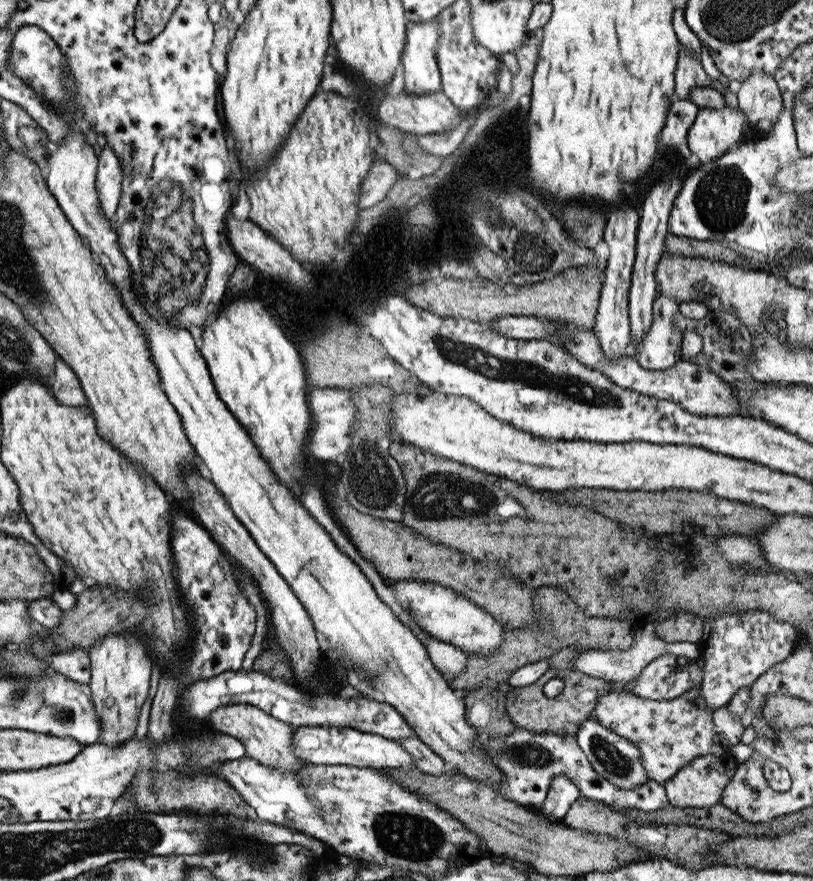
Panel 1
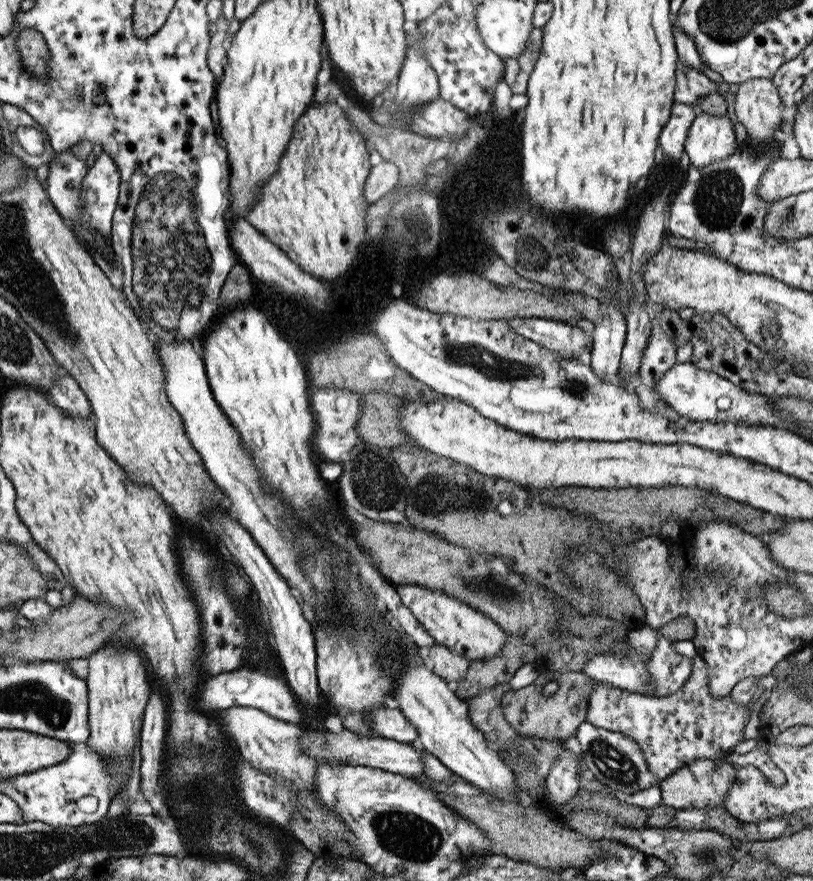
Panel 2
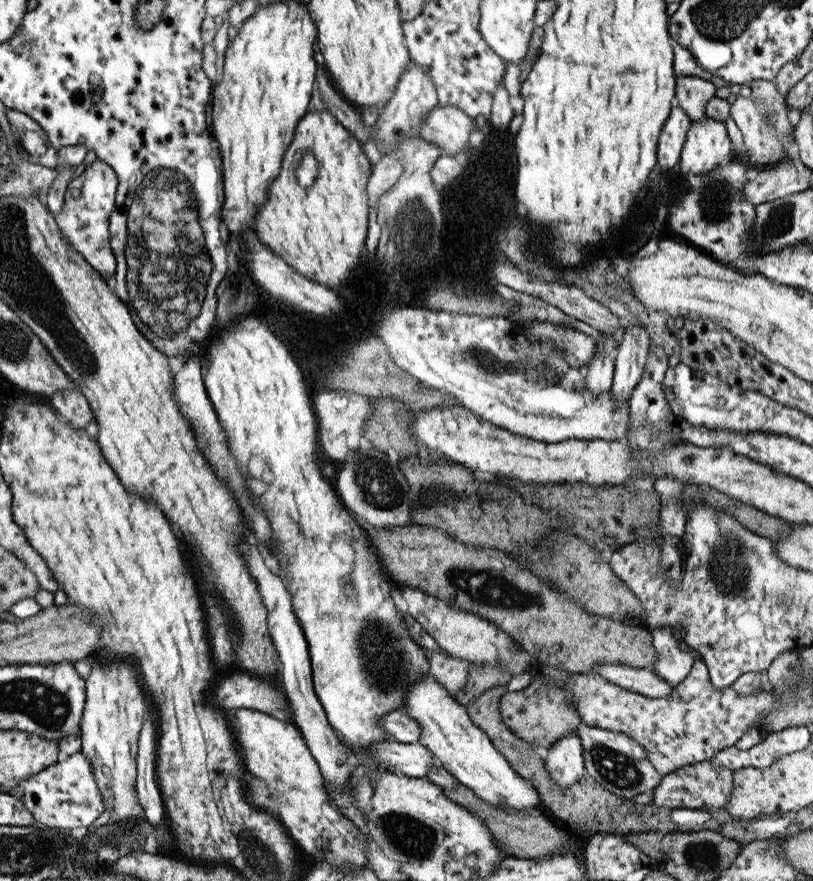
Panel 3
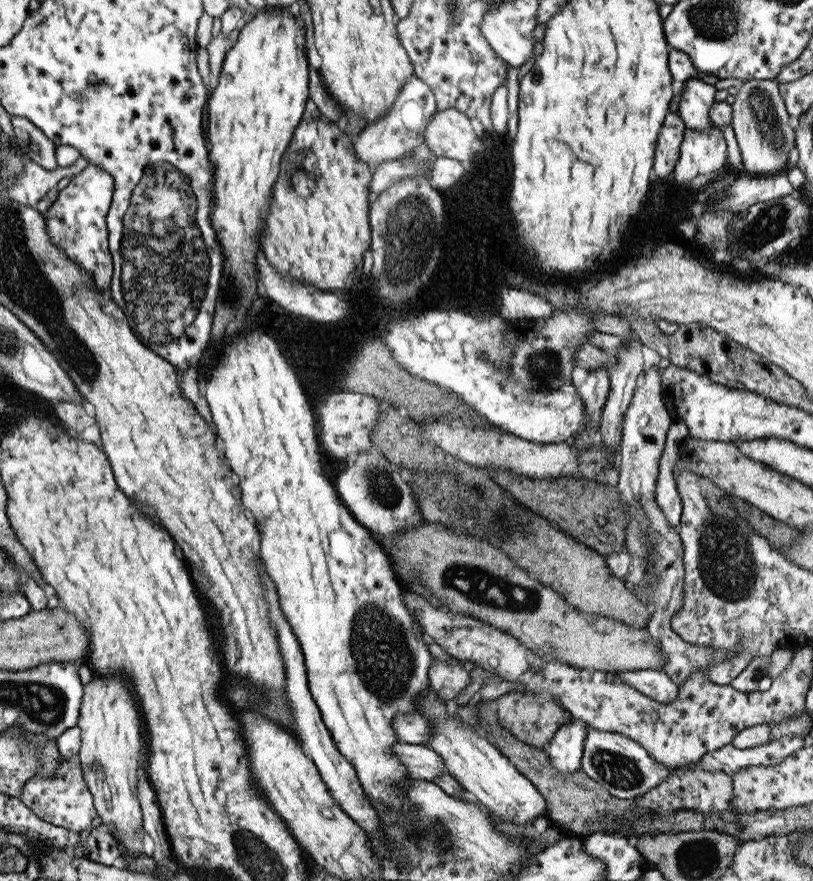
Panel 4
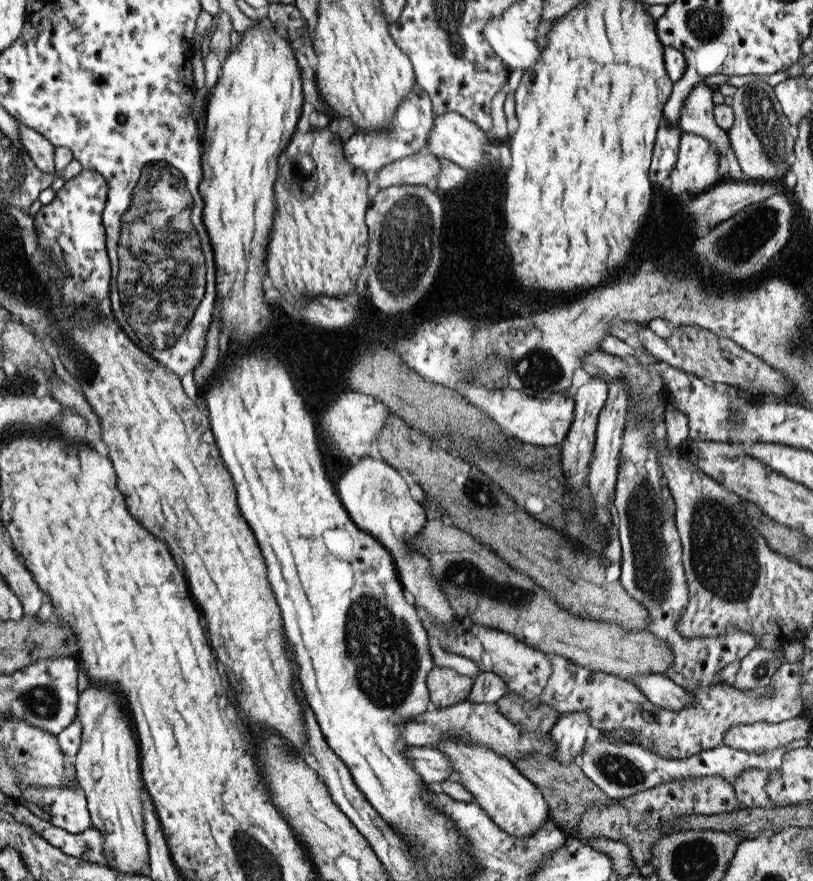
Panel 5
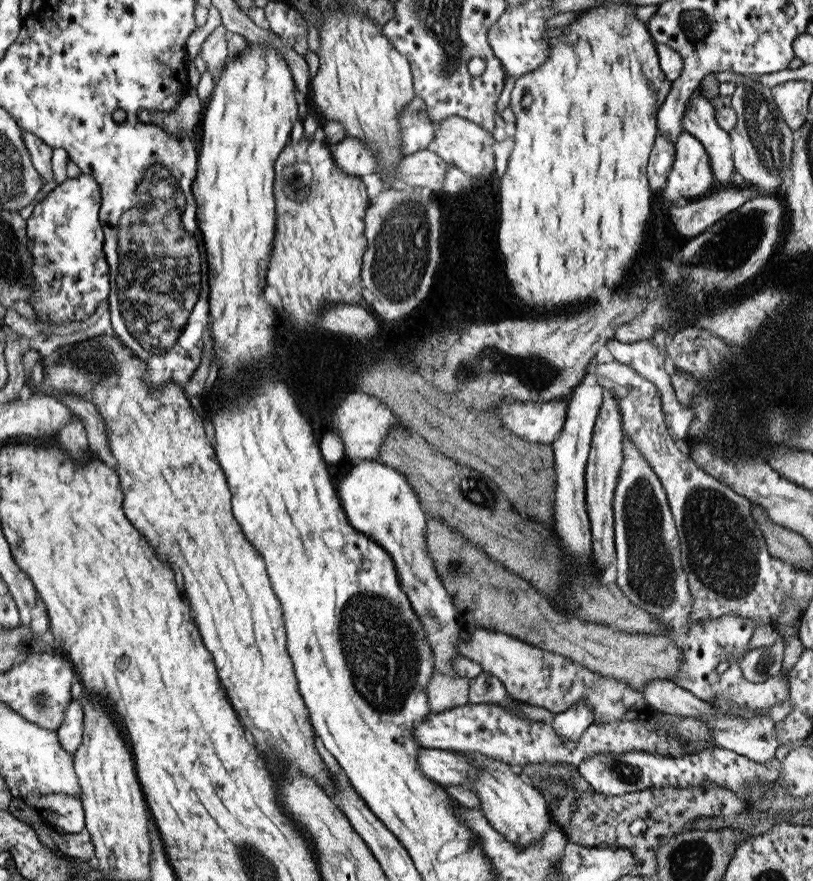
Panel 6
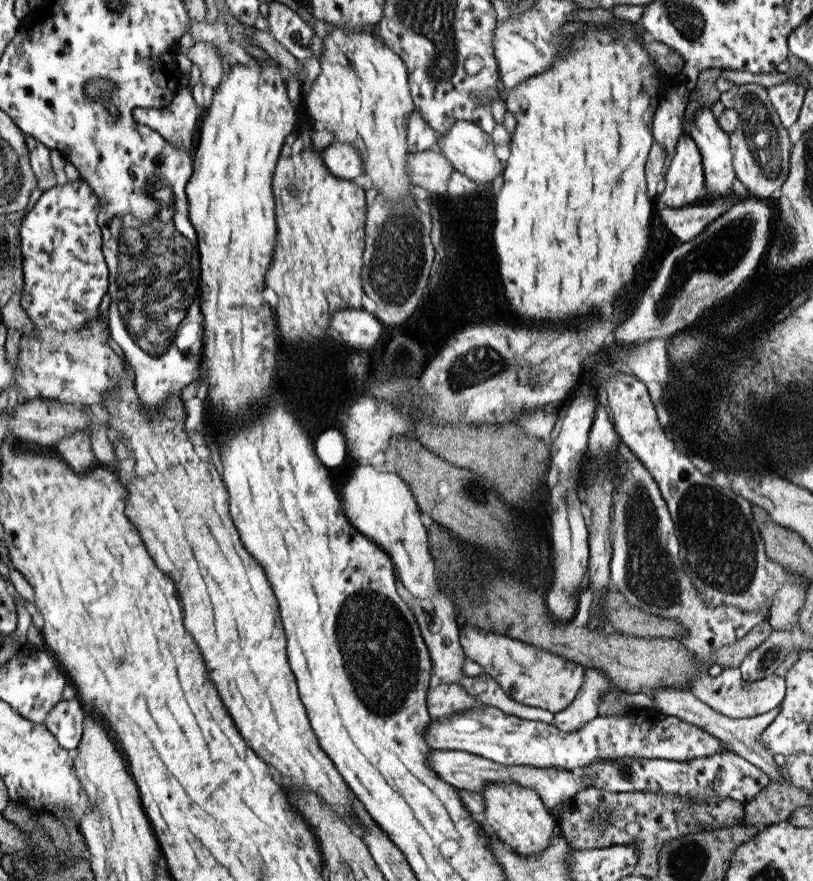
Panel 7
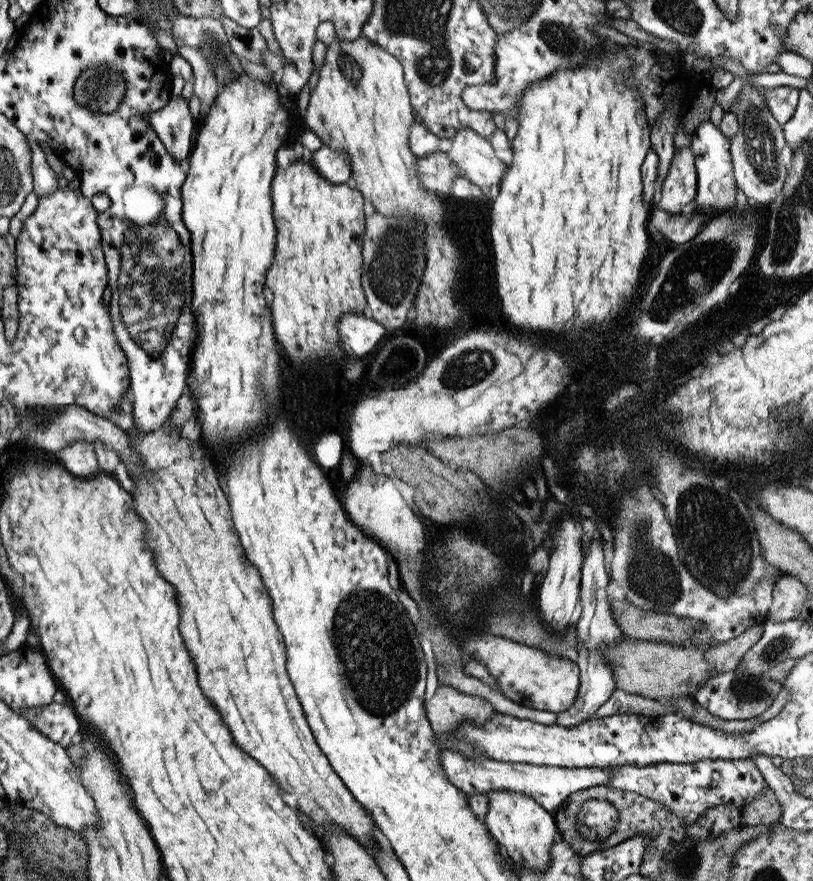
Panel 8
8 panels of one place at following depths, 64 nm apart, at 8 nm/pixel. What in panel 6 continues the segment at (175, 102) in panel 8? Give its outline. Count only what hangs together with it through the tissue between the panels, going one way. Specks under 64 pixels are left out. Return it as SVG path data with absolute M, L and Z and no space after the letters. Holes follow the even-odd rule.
M190 86L185 97L178 101L177 107L169 114L142 109L137 112L137 117L138 120L151 122L169 134L173 134L173 132L193 132L194 128L200 125L203 113L204 104L198 99L196 88Z

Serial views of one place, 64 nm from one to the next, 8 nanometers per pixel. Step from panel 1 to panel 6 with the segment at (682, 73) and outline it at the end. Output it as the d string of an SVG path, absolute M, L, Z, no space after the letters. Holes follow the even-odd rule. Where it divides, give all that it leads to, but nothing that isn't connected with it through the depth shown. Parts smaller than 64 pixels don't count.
M699 88L689 100L682 119L683 132L699 140L710 156L710 169L713 172L712 189L730 185L735 173L730 135L718 126L715 113L711 101L700 95Z

